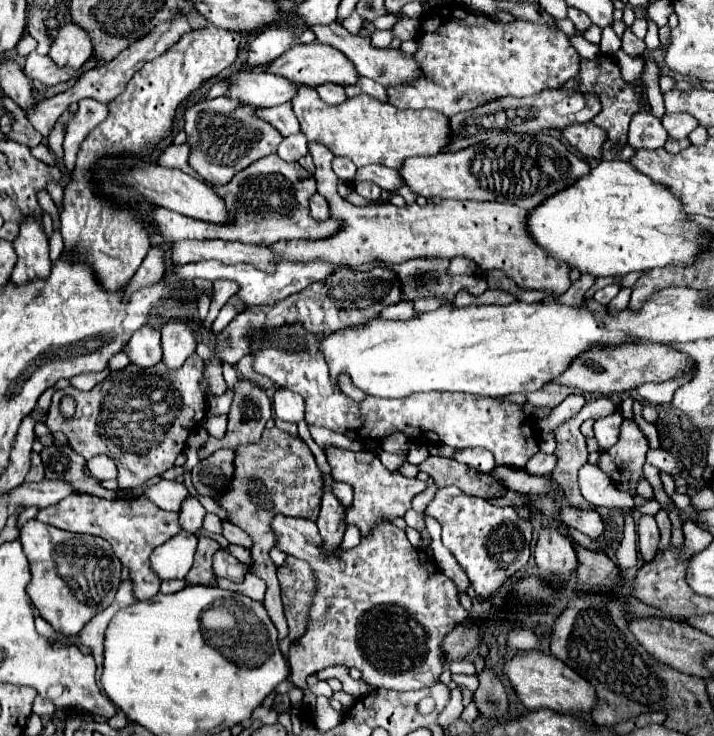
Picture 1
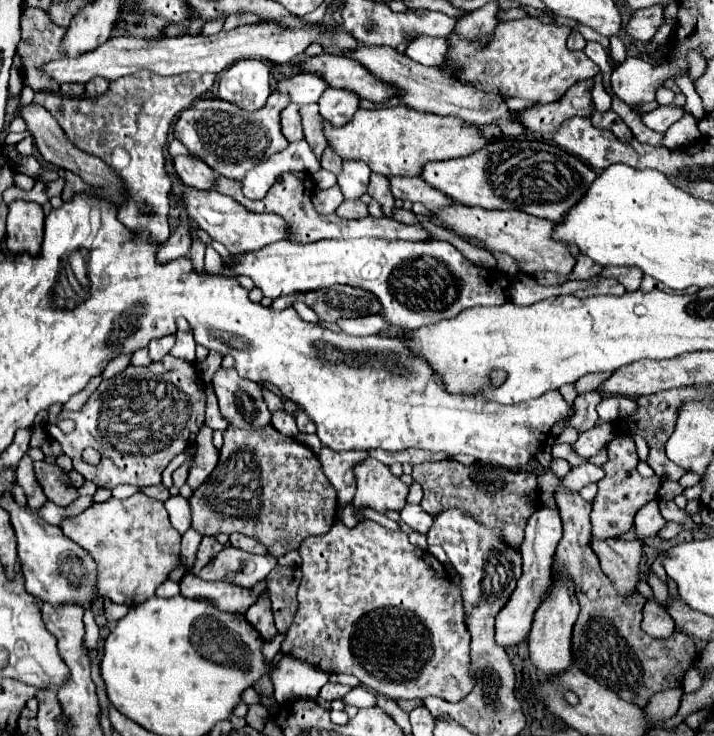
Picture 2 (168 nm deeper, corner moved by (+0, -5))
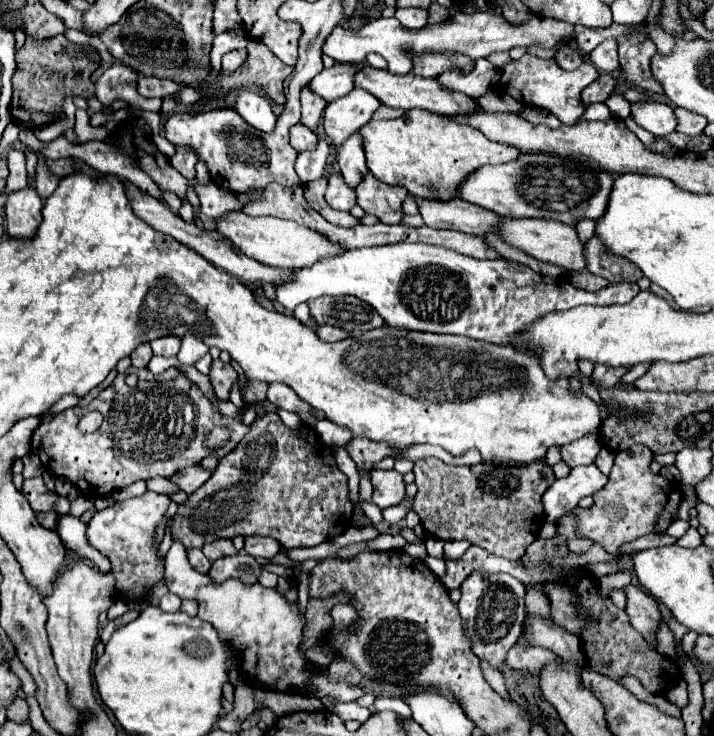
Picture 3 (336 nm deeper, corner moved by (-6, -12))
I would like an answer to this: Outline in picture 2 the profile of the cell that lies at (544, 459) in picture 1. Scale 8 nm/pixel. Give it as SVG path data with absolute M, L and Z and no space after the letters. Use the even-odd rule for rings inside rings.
M551 459L549 467L551 467L551 471L553 471L559 479L563 479L563 477L569 473L569 469L571 469L571 465L569 465L565 459Z

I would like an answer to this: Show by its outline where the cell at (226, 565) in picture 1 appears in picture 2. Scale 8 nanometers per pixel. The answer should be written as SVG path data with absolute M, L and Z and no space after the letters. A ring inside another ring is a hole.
M225 547L209 565L201 569L199 577L207 581L229 581L233 585L253 587L263 581L275 565L277 559L271 555L251 555L243 549Z

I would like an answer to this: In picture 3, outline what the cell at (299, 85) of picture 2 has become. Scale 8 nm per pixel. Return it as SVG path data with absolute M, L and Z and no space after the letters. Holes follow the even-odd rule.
M335 64L325 68L313 78L311 90L321 94L327 102L337 100L355 88L355 72L359 72L359 66L353 64Z

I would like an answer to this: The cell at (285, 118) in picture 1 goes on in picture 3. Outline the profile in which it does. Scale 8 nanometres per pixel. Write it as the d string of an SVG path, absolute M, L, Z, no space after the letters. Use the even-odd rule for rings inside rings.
M295 124L295 126L291 128L291 146L293 146L297 152L315 150L315 148L317 148L317 136L315 136L315 132L311 132L307 126Z

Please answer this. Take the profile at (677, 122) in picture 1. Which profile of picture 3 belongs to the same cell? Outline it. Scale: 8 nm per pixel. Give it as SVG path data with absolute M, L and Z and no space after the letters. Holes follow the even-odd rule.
M635 102L631 104L631 118L637 126L645 128L653 136L667 136L675 130L677 120L673 108L661 102Z

